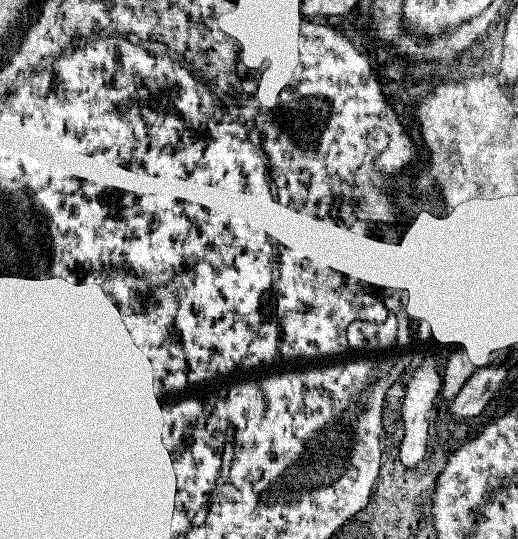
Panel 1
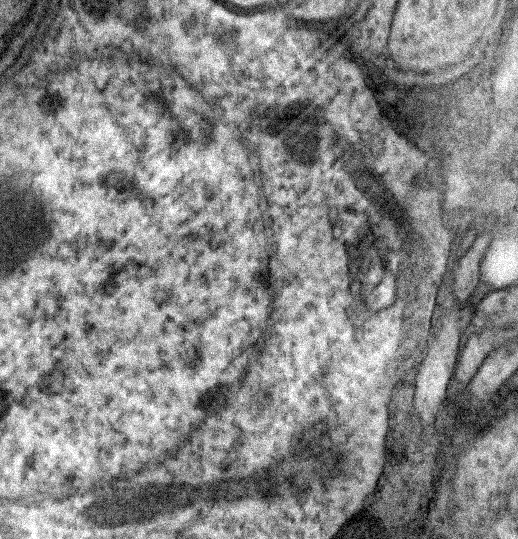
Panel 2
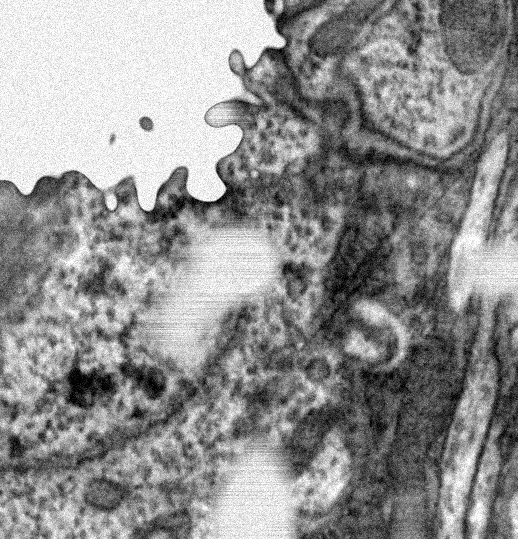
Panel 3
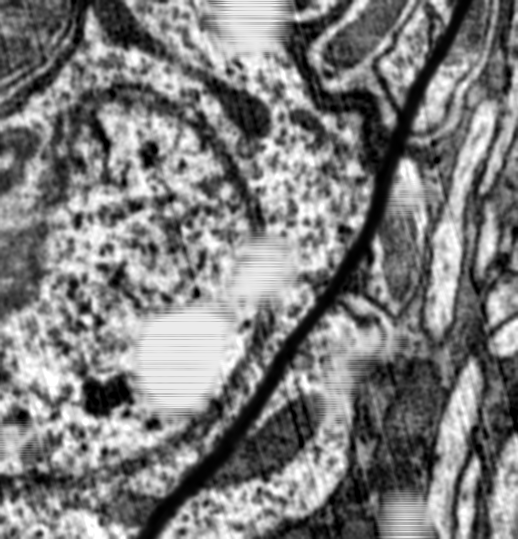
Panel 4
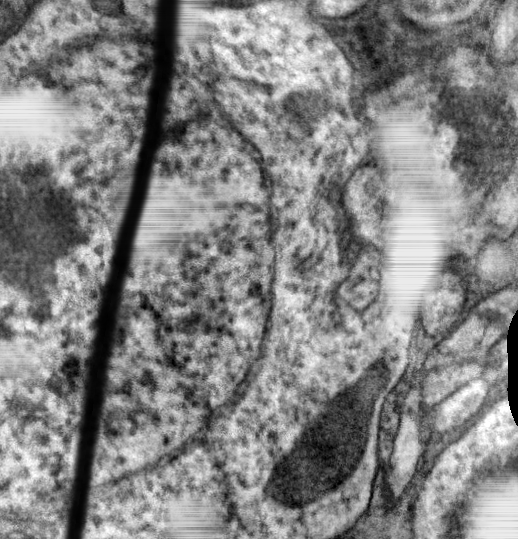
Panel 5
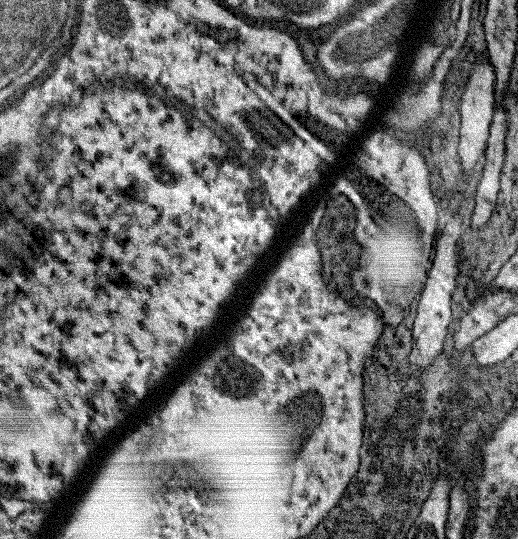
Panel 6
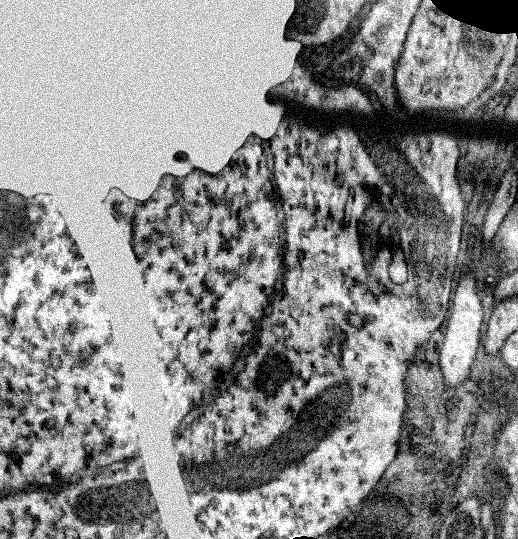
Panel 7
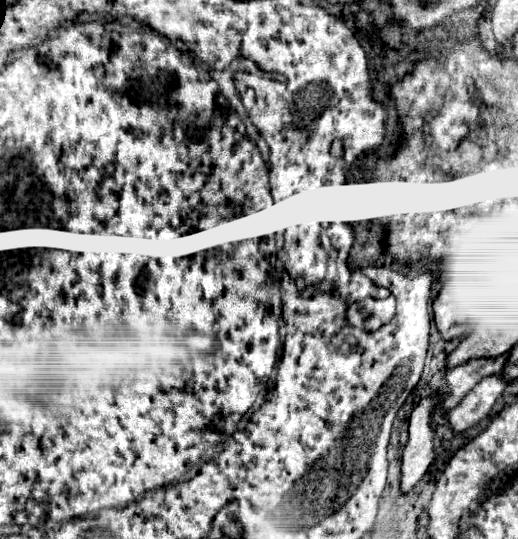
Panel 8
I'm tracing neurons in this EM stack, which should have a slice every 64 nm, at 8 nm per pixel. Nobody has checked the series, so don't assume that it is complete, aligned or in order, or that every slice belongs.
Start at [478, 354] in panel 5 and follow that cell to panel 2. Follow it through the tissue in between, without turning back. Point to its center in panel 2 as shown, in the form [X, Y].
[509, 307]

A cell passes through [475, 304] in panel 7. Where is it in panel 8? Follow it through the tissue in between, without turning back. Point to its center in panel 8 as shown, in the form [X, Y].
[417, 459]

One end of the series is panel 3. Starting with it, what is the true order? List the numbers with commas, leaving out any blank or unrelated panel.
3, 4, 6, 7, 2, 1, 8, 5

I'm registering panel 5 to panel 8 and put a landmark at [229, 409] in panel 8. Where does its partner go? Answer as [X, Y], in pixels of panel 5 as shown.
[213, 380]

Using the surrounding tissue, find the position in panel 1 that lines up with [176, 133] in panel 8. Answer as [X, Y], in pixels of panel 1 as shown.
[181, 138]

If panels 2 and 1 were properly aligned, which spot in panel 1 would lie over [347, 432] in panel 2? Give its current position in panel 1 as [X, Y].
[340, 428]

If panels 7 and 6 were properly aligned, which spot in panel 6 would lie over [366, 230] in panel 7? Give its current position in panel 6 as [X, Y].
[332, 238]

